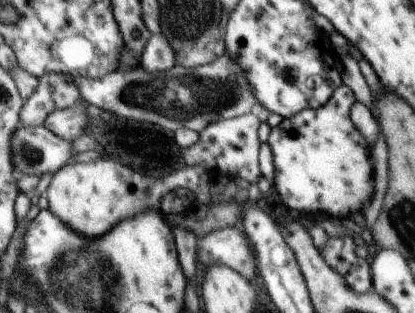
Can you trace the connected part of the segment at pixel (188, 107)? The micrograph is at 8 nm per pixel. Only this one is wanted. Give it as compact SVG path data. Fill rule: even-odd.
M226 53L196 68L174 64L167 72L153 74L143 65L137 65L97 79L75 76L70 80L73 78L88 103L113 111L119 117L163 125L171 132L187 128L199 133L213 122L256 110L258 103L244 71Z

